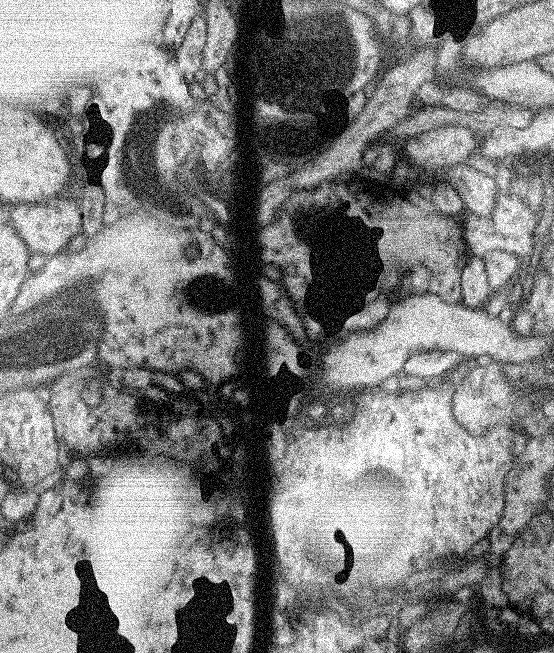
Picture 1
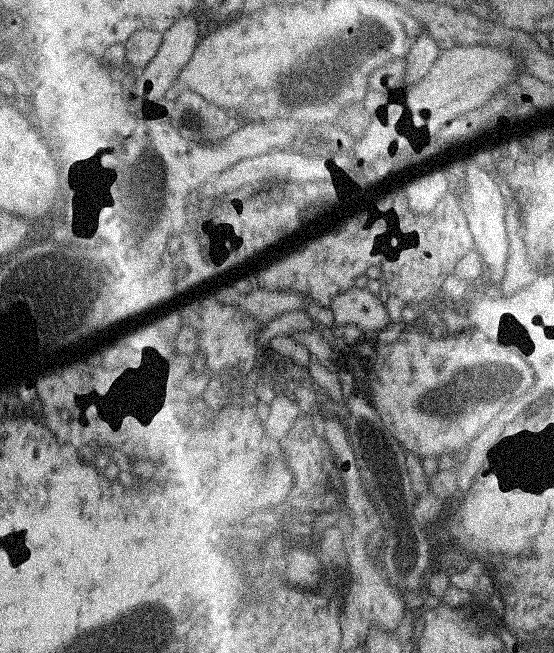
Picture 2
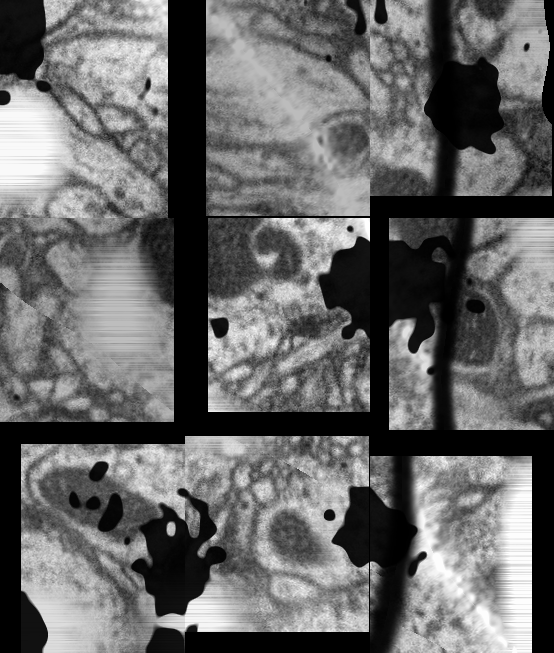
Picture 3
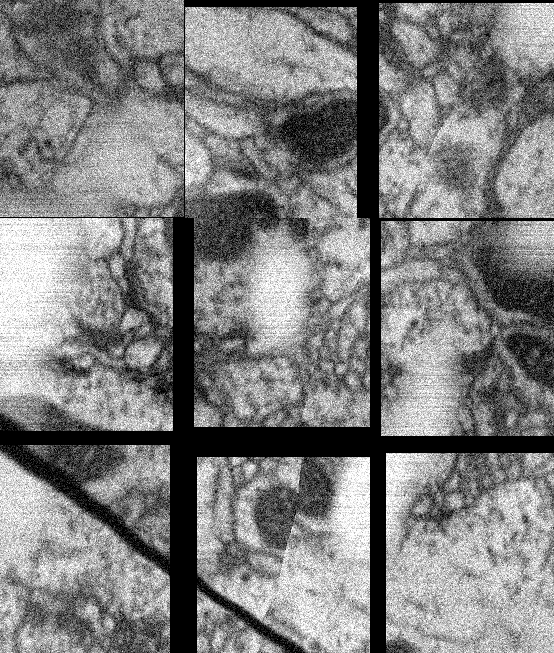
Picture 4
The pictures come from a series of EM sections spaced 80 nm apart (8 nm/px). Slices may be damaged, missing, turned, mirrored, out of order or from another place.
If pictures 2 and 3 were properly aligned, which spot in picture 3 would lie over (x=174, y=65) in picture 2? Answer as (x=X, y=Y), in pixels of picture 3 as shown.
(x=365, y=87)

